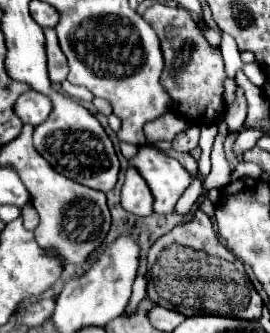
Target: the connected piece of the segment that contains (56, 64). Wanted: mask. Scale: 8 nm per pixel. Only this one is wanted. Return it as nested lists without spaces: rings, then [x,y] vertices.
[[[44,28],[44,36],[46,36],[46,54],[48,54],[48,76],[52,82],[64,82],[68,76],[68,64],[66,64],[66,56],[58,46],[54,28]]]

